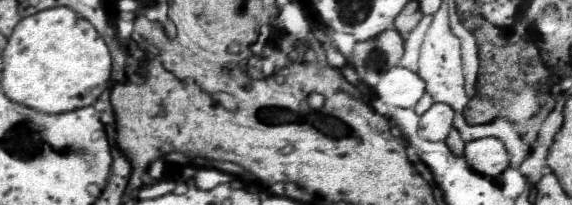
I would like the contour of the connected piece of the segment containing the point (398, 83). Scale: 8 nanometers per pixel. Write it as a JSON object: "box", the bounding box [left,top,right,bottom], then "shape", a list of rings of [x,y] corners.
{"box":[374,67,424,107],"shape":[[[392,67],[374,87],[376,95],[394,107],[414,107],[424,95],[424,81],[404,67]]]}

